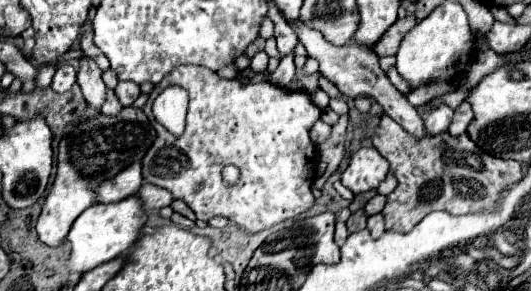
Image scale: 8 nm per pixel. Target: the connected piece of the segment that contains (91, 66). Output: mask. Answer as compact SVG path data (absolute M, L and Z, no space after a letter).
M81 54L81 66L77 70L77 84L83 90L83 96L89 106L95 110L101 110L103 104L103 94L105 94L105 84L101 80L101 70L97 62L85 54Z

